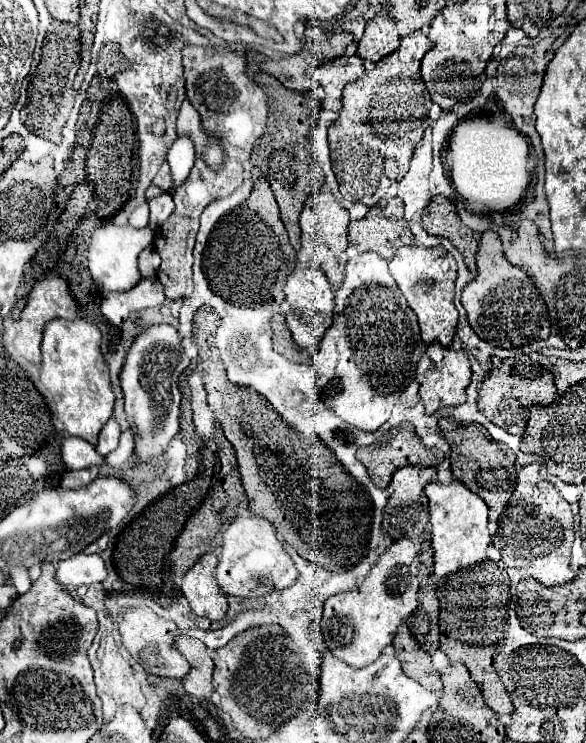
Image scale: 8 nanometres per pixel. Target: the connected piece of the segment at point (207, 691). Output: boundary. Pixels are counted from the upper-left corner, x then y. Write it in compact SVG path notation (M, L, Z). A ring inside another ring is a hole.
M178 638L176 650L188 660L190 672L182 680L186 694L194 698L208 698L214 692L212 686L212 656L208 654L208 648L194 638Z

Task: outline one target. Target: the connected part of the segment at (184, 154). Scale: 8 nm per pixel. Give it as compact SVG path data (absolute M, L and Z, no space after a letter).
M178 138L172 144L172 148L168 150L168 164L172 172L172 188L182 186L190 174L190 168L194 166L192 142L188 142L188 138Z

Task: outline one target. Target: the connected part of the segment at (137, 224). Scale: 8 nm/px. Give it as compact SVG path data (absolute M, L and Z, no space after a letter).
M140 204L128 218L128 224L134 228L144 228L148 224L148 204Z

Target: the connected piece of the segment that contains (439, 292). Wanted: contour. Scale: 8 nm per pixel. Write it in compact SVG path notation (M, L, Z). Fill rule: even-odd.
M404 246L390 260L390 274L396 280L402 296L408 300L408 306L416 312L420 324L421 337L426 344L440 342L450 346L454 330L458 326L458 310L454 308L454 280L456 280L456 262L444 246L436 248L418 248ZM408 250L408 252L400 252Z

